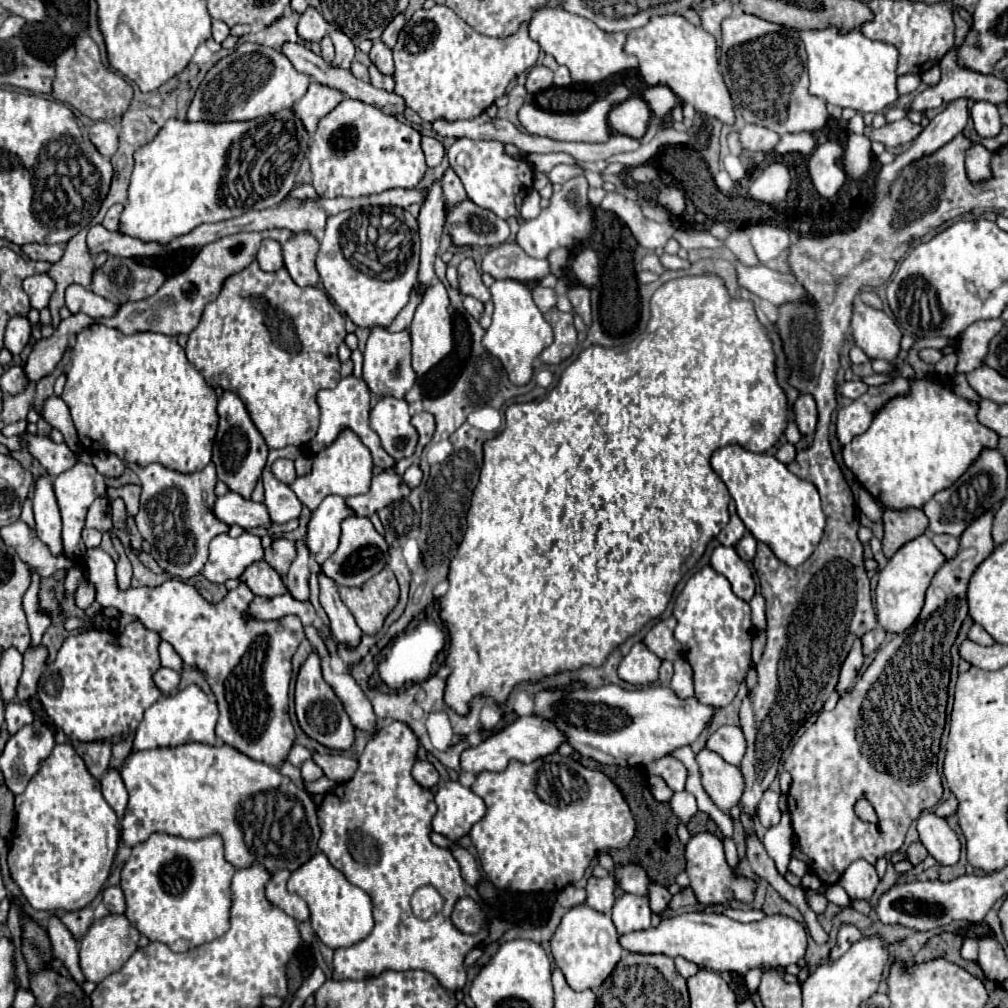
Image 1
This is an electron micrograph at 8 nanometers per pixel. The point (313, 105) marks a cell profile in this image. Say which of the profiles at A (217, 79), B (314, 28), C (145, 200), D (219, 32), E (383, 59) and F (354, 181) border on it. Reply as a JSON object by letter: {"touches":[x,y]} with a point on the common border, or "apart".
{"A":{"touches":[302,95]},"B":"apart","C":{"touches":[301,120]},"D":"apart","E":"apart","F":{"touches":[327,113]}}

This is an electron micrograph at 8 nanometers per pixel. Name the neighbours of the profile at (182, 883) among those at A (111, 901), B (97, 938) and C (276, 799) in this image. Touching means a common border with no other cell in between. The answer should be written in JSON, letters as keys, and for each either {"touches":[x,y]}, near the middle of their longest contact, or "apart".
{"A":{"touches":[125,898]},"B":{"touches":[132,925]},"C":{"touches":[192,839]}}

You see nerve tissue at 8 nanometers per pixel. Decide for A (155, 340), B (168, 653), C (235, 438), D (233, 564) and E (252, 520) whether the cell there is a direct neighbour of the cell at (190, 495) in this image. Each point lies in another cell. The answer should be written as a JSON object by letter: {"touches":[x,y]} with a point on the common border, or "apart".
{"A":{"touches":[168,467]},"B":"apart","C":{"touches":[215,469]},"D":{"touches":[208,549]},"E":{"touches":[216,515]}}

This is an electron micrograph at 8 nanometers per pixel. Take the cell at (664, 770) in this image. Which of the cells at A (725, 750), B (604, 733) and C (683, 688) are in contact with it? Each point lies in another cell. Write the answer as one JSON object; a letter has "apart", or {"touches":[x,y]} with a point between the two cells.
{"A":"apart","B":{"touches":[658,759]},"C":"apart"}

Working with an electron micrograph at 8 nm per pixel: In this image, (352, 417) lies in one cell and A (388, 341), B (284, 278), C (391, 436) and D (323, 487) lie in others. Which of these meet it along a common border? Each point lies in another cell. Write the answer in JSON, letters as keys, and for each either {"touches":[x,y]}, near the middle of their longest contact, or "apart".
{"A":{"touches":[367,385]},"B":{"touches":[319,410]},"C":{"touches":[379,438]},"D":{"touches":[359,439]}}

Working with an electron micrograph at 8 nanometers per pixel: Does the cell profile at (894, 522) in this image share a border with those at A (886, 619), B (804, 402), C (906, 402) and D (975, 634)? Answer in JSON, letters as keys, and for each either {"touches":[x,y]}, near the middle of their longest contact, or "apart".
{"A":{"touches":[905,543]},"B":"apart","C":{"touches":[901,508]},"D":"apart"}

